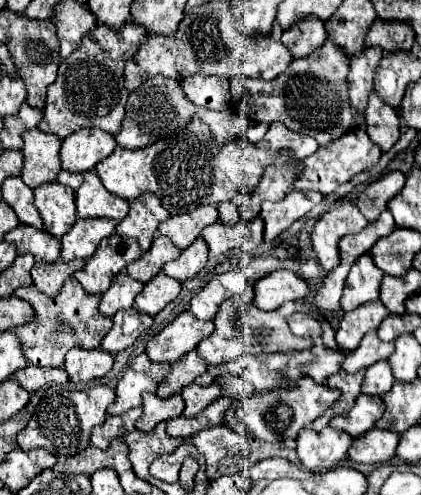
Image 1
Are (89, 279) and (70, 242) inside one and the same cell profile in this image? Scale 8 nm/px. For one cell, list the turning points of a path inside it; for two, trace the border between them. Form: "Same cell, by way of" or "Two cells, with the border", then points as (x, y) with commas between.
Two cells, with the border (85, 260), (90, 259), (94, 251), (100, 246), (100, 243), (115, 232)

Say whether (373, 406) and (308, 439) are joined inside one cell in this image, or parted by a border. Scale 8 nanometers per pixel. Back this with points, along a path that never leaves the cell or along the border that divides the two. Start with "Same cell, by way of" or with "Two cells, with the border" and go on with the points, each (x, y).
Two cells, with the border (329, 426), (332, 426), (334, 429), (342, 430), (343, 432), (349, 433), (353, 437), (353, 439)

